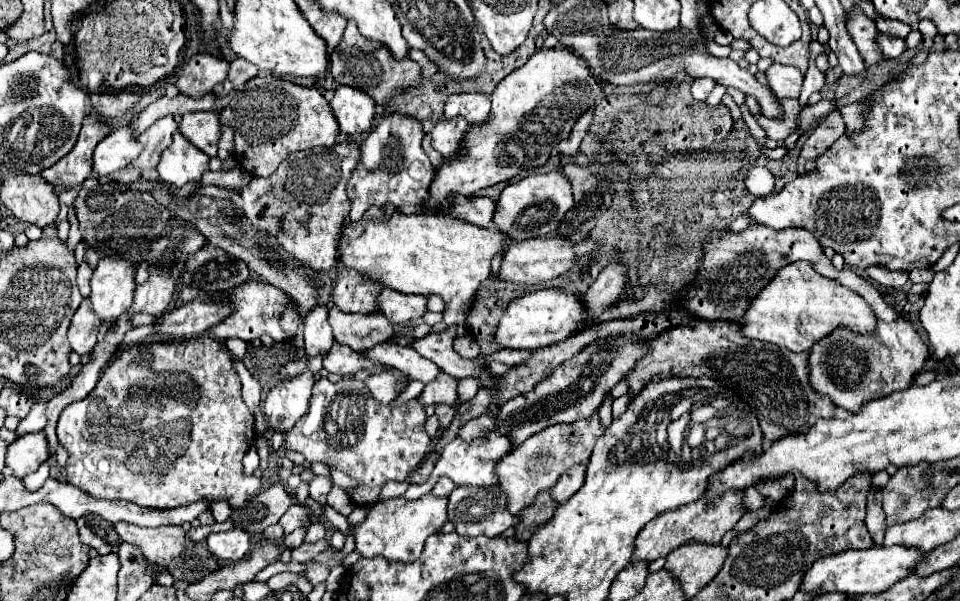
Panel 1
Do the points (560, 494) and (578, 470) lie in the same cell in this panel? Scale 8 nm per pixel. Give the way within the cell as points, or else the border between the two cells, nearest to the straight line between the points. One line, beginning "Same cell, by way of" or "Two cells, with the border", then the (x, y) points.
Same cell, by way of (570, 487)

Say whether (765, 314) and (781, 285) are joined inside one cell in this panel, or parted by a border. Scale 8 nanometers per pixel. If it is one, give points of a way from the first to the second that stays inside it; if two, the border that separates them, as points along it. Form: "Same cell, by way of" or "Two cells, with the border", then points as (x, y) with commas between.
Same cell, by way of (772, 301)

